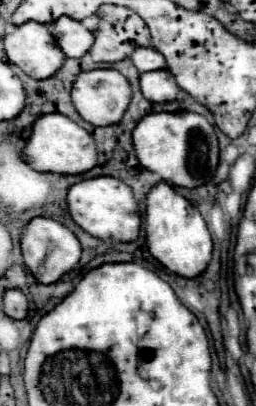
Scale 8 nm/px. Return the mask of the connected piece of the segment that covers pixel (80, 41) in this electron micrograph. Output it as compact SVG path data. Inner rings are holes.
M59 17L53 23L53 37L67 57L83 57L95 41L93 33L71 17Z

